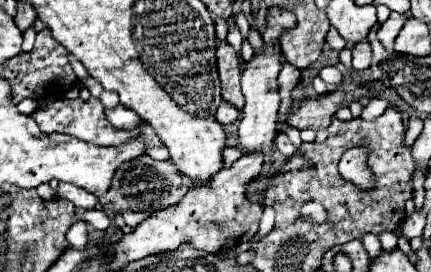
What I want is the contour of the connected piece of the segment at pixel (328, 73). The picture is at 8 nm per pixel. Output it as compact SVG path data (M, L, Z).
M326 66L318 74L327 84L339 84L343 80L341 72L335 66Z

